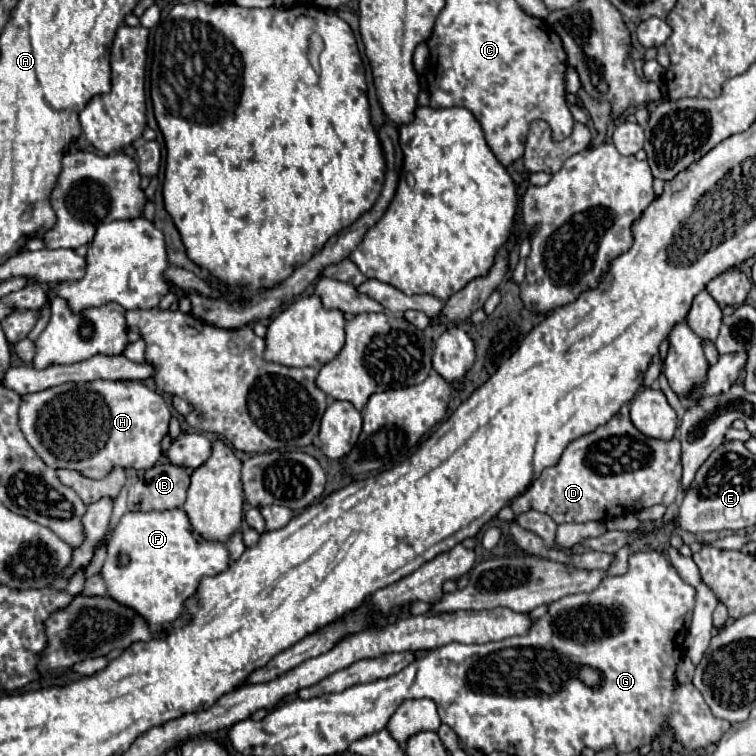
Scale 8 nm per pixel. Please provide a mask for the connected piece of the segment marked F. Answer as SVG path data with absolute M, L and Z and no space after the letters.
M167 509L167 511L149 511L149 513L125 513L117 527L113 529L111 541L107 545L107 559L101 569L107 595L123 605L129 605L141 613L149 625L165 627L181 617L183 605L189 597L197 593L199 581L205 575L217 575L221 569L229 567L229 551L219 541L207 541L191 529L191 523L183 509Z

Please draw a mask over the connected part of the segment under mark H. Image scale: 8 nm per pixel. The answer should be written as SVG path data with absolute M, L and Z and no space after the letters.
M89 381L89 383L65 383L41 393L21 397L19 427L35 453L51 469L77 469L87 477L103 477L111 467L149 469L161 457L161 439L169 431L171 411L165 399L145 387L139 381Z

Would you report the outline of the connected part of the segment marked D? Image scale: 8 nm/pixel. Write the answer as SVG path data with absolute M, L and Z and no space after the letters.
M623 405L619 413L607 421L603 427L597 427L593 433L587 433L567 445L557 465L547 467L529 489L511 501L515 515L521 515L529 509L547 513L555 523L585 523L585 521L605 521L609 517L619 517L625 513L641 511L651 505L671 505L679 493L681 479L681 445L673 437L669 441L651 439L643 435L629 419L629 407Z

